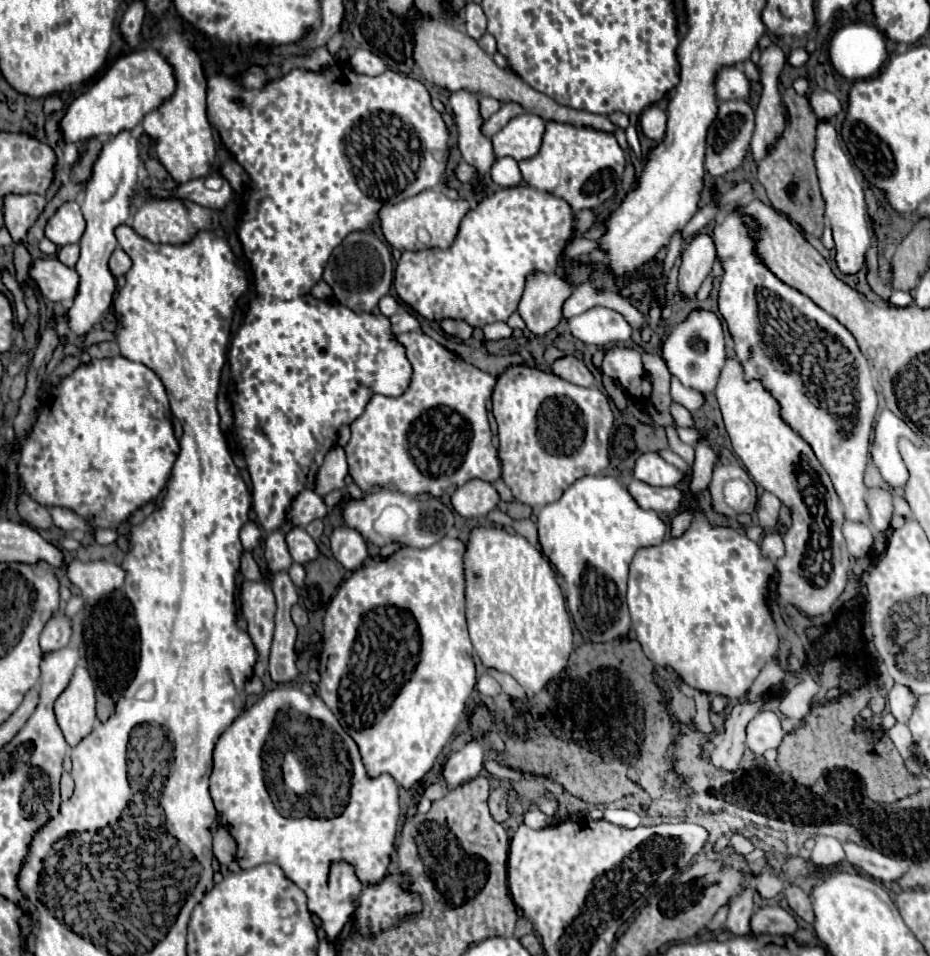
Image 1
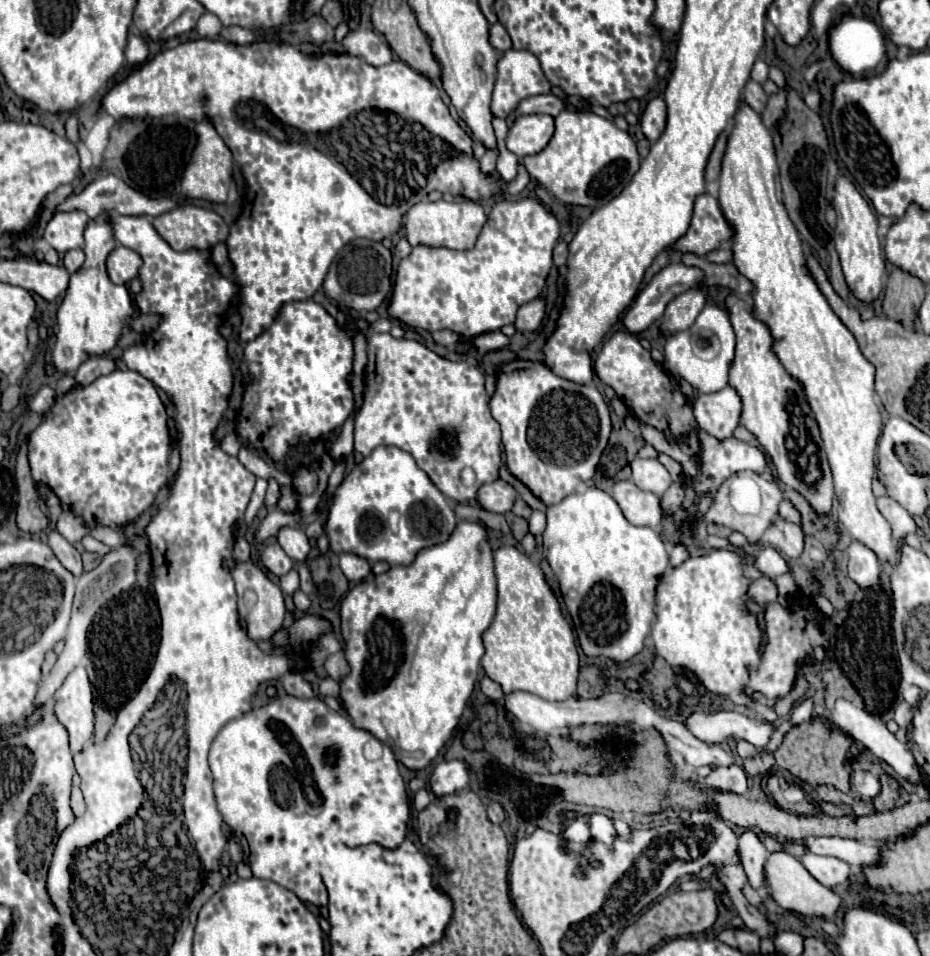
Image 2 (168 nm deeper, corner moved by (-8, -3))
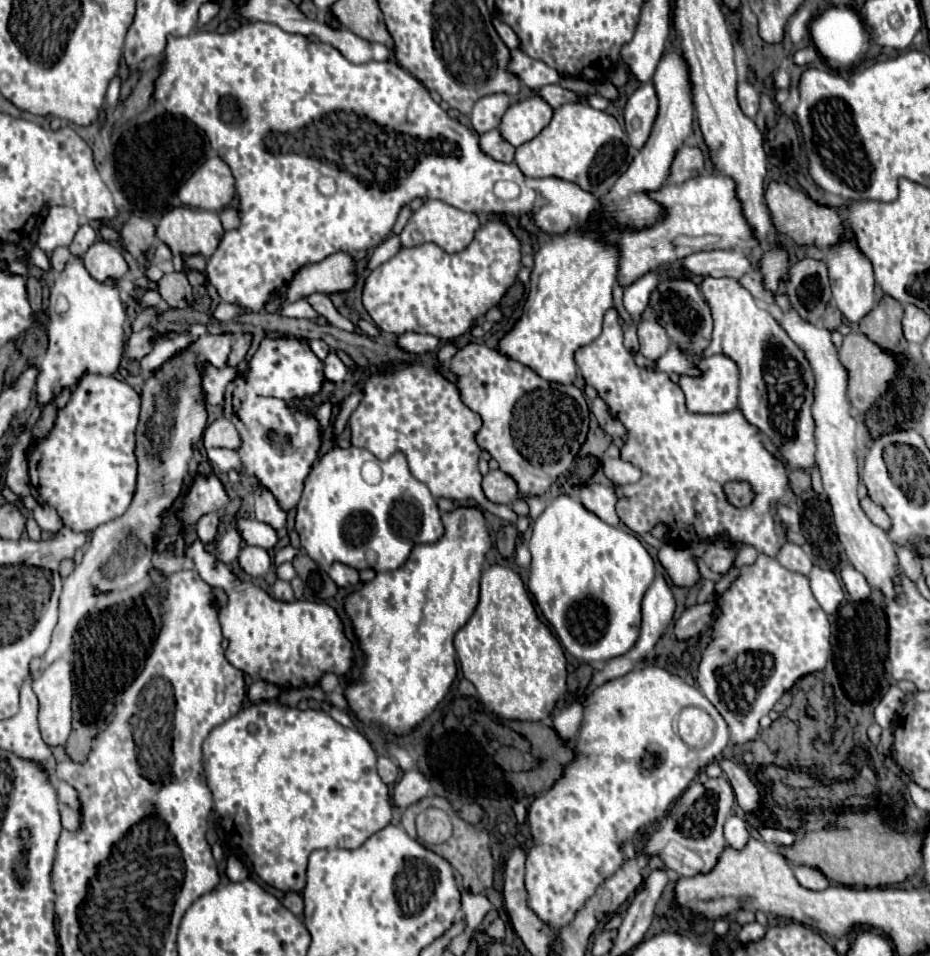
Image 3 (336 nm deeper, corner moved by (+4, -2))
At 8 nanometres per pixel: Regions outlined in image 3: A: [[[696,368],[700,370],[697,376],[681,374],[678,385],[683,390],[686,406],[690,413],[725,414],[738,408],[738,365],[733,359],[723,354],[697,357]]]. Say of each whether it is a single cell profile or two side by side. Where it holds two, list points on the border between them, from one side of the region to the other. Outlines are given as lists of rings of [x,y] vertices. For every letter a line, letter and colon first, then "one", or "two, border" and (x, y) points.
A: one

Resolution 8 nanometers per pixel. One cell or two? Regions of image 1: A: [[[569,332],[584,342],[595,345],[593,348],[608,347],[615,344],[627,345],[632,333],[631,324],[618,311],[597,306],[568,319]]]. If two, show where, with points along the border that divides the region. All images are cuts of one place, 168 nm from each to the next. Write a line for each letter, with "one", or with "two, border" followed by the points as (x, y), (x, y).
A: one

